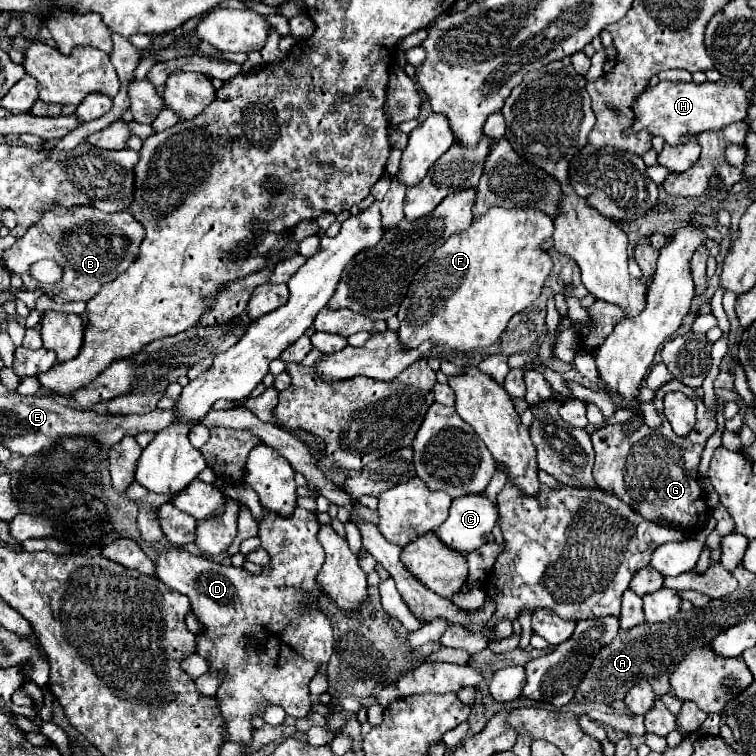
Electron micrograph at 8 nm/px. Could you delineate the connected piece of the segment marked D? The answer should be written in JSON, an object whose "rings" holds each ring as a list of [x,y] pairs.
{"rings":[[[296,507],[296,511],[288,517],[272,515],[272,511],[262,509],[258,537],[261,547],[270,555],[270,563],[268,567],[262,567],[260,575],[252,575],[242,567],[214,563],[210,557],[192,555],[182,549],[164,549],[160,553],[156,563],[156,577],[190,599],[190,611],[202,625],[200,633],[196,635],[196,653],[208,661],[210,673],[222,675],[222,683],[214,699],[224,719],[226,741],[230,743],[252,743],[252,719],[256,715],[262,717],[270,705],[280,705],[286,715],[294,717],[304,717],[312,707],[308,697],[308,681],[318,673],[320,665],[328,663],[334,651],[332,623],[318,605],[322,591],[320,583],[316,583],[316,575],[324,565],[324,547],[320,547],[316,537],[318,529],[320,523],[316,521],[316,513],[310,513],[302,507]]]}

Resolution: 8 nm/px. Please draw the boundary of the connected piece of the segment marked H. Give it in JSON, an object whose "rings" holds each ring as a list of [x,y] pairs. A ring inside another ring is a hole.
{"rings":[[[720,79],[716,83],[682,83],[682,81],[660,81],[656,87],[648,87],[632,103],[634,121],[624,129],[624,137],[648,131],[652,137],[662,137],[668,145],[682,143],[684,135],[698,135],[702,131],[718,131],[734,121],[742,121],[748,111],[748,101],[752,99],[750,91],[740,87],[738,79]]]}

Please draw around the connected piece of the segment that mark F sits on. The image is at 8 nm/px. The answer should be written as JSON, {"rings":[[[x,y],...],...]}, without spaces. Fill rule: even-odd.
{"rings":[[[490,207],[466,231],[446,239],[446,243],[434,251],[430,261],[424,263],[420,271],[416,271],[408,293],[400,303],[398,335],[402,347],[410,349],[420,345],[422,341],[432,341],[442,349],[474,351],[496,343],[506,329],[508,319],[514,313],[524,311],[540,297],[544,281],[554,267],[550,253],[542,249],[542,245],[552,239],[552,231],[554,221],[534,207]]]}

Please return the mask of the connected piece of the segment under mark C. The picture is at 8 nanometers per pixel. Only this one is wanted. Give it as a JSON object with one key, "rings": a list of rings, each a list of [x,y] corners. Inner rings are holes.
{"rings":[[[484,493],[462,495],[452,501],[448,519],[436,529],[436,535],[452,549],[470,553],[486,543],[498,521],[498,507]]]}

